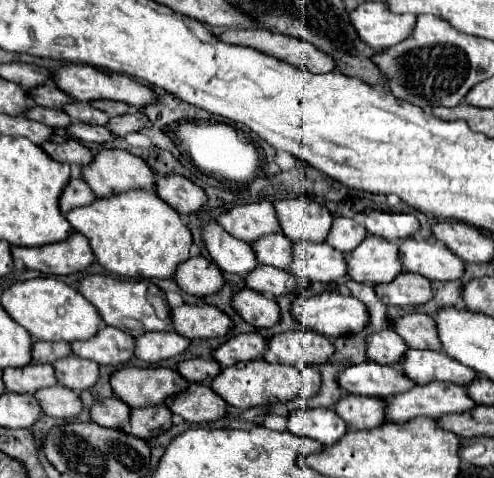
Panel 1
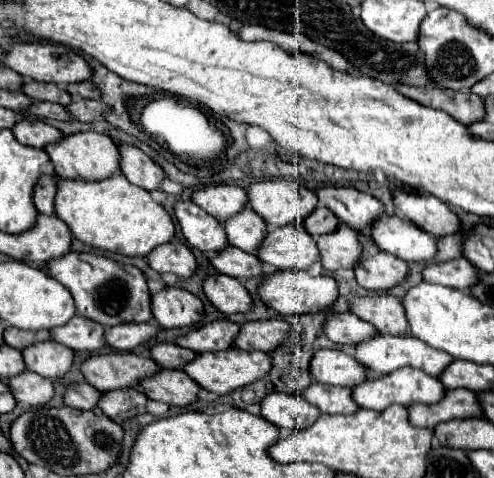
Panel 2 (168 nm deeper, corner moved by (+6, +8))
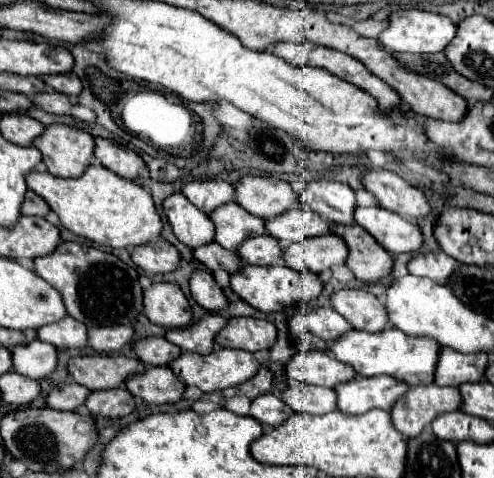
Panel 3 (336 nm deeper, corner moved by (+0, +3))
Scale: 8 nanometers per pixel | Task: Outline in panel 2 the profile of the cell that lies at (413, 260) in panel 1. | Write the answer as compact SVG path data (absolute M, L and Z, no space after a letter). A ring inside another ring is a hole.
M379 216L371 224L371 236L383 252L389 252L405 262L427 262L433 260L437 252L433 234L399 216Z

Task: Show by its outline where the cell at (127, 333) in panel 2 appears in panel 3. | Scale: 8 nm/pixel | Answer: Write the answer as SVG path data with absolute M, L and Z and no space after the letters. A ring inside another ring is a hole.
M125 325L89 329L89 345L99 353L119 351L125 345L133 343L133 335L135 335L135 329L133 327L125 327Z

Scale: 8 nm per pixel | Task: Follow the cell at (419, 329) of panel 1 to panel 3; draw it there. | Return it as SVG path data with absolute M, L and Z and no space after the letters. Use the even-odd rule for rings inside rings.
M363 289L337 291L331 295L331 305L355 329L377 333L389 327L387 307L383 305L383 301Z

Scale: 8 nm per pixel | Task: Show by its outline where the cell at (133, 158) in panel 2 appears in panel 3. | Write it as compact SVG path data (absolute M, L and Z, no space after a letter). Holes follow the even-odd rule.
M101 137L95 139L95 157L101 161L103 167L111 169L113 173L129 181L139 179L147 169L139 153L131 149L121 149L121 145L117 145L111 139L101 139Z

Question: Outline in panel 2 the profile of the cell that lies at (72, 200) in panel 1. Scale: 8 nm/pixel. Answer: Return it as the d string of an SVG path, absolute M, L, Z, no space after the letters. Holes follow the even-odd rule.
M43 174L33 190L33 204L41 214L53 214L53 196L55 196L55 176Z

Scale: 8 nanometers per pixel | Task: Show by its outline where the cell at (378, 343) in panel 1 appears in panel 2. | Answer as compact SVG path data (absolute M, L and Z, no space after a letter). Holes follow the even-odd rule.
M351 312L343 314L329 314L323 322L323 334L341 346L355 346L361 340L377 336L377 330L371 324L365 324L365 320L357 318Z

